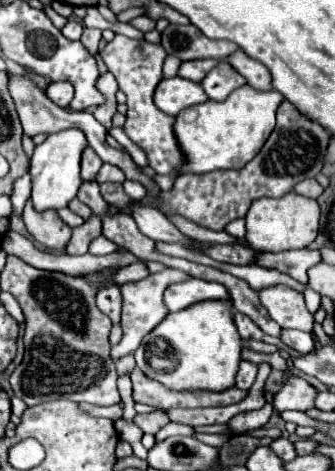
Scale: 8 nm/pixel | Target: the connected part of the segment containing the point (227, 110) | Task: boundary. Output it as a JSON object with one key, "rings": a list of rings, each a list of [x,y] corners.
{"rings":[[[249,84],[233,90],[227,100],[207,100],[197,106],[189,106],[179,112],[173,126],[175,138],[185,154],[185,162],[179,166],[179,174],[203,174],[215,170],[239,170],[255,158],[265,144],[267,136],[275,128],[275,112],[283,102],[283,94],[277,90],[259,92]]]}

